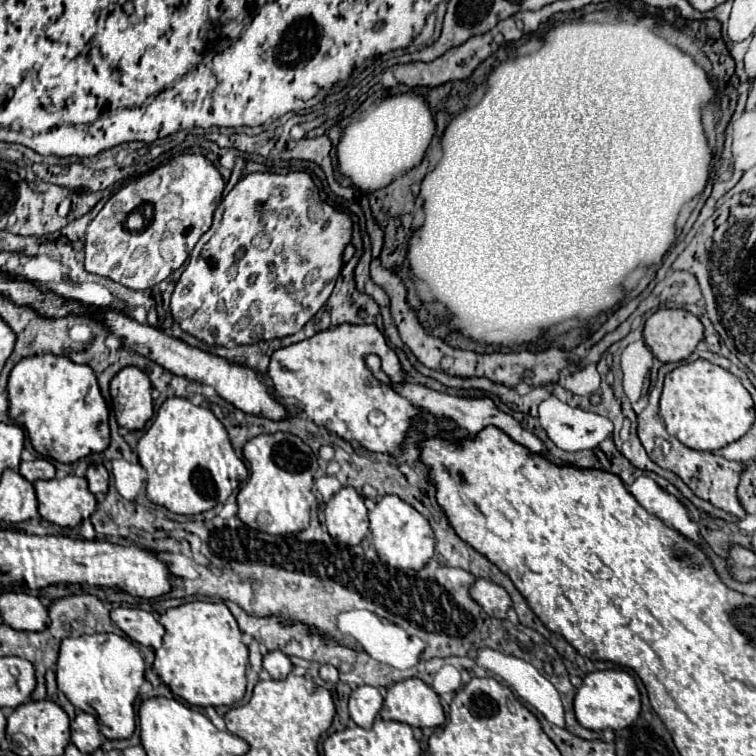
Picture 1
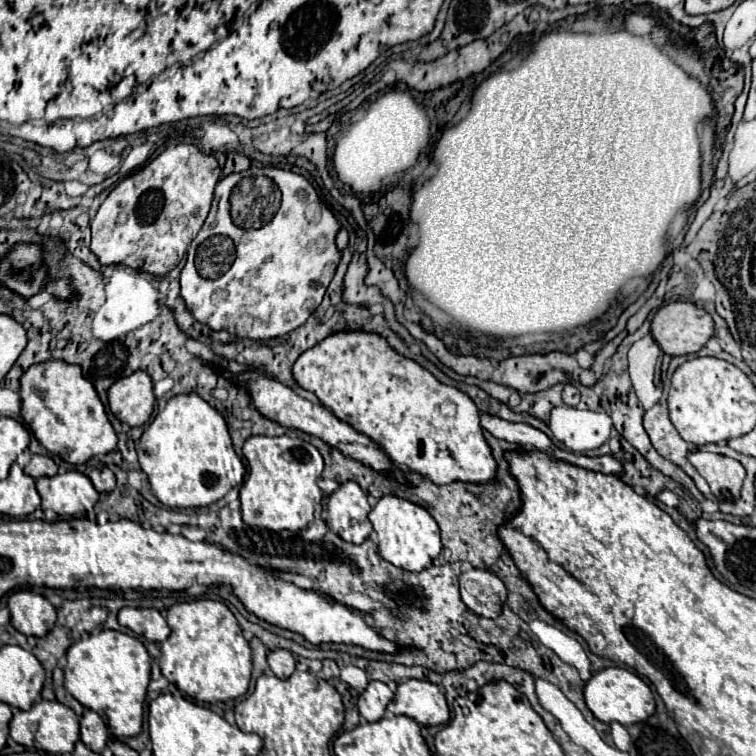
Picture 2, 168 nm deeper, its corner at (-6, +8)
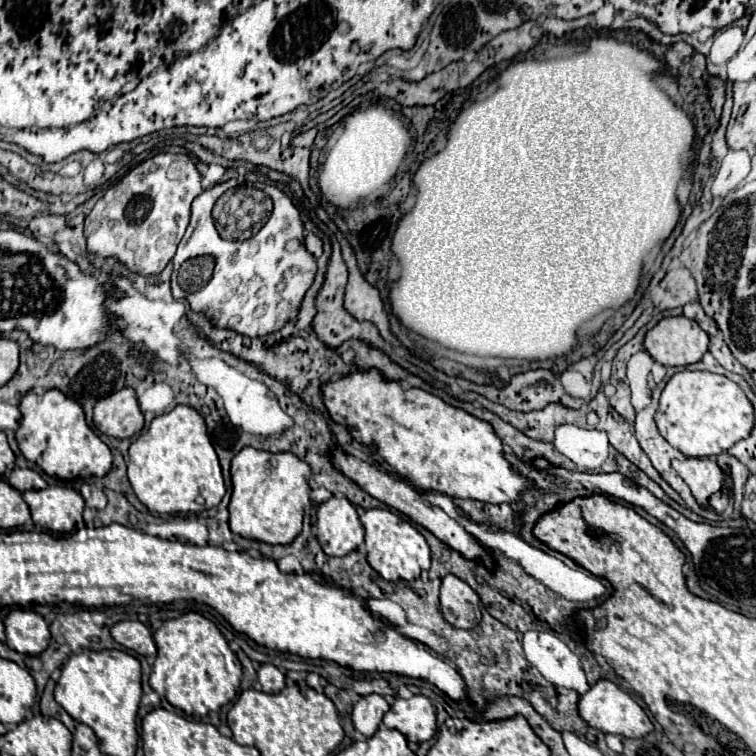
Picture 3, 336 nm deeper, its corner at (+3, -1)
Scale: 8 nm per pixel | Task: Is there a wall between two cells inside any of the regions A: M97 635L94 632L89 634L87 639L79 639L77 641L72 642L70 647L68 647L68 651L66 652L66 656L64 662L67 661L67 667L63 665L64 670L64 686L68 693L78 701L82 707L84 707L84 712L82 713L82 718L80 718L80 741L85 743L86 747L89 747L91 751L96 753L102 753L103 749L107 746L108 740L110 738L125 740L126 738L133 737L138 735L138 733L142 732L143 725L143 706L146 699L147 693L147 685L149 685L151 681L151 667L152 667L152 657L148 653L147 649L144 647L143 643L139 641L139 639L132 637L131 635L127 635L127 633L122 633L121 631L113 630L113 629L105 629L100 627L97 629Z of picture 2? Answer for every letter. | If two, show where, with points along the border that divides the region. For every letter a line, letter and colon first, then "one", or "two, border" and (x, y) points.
A: two, border (84, 708), (91, 708), (105, 720), (111, 736)

